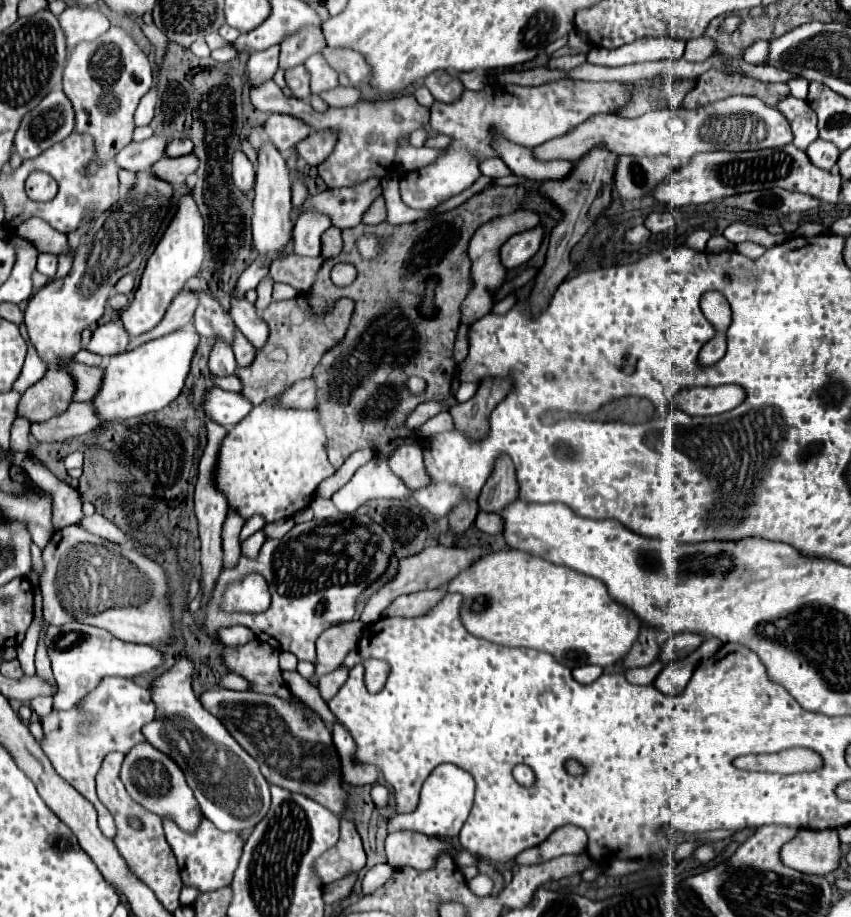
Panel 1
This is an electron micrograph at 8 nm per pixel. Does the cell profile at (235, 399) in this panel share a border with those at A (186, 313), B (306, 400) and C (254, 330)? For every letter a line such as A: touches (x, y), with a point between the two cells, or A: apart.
A: apart
B: apart
C: apart

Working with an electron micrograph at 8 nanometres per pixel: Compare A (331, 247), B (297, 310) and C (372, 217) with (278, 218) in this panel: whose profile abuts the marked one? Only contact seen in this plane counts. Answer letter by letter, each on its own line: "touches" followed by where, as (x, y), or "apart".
A: apart
B: apart
C: apart

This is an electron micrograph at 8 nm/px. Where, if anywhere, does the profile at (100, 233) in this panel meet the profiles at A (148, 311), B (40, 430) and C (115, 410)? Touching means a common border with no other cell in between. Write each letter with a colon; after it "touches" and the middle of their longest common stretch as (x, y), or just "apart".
A: touches (151, 253)
B: touches (80, 401)
C: touches (98, 390)

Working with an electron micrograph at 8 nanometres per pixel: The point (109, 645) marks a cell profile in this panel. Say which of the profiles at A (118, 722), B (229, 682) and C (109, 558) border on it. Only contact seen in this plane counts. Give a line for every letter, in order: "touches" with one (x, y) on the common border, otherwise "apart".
A: touches (93, 689)
B: apart
C: touches (102, 629)

